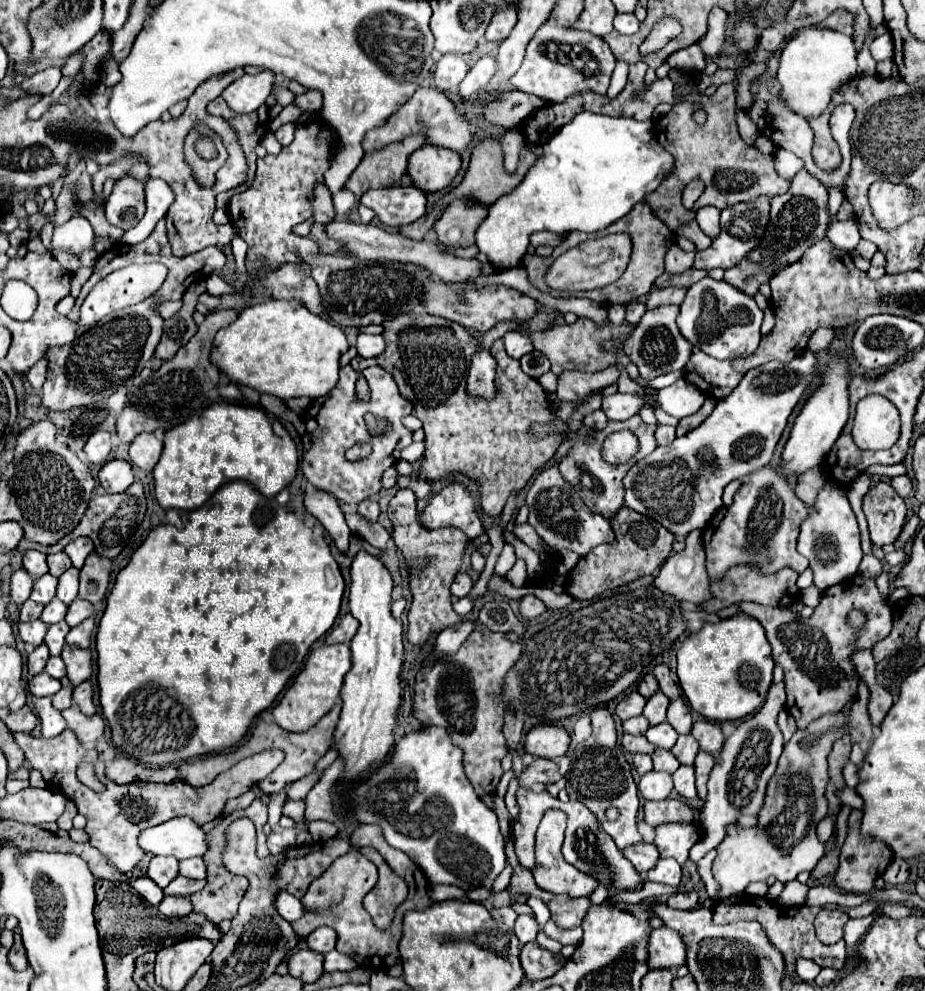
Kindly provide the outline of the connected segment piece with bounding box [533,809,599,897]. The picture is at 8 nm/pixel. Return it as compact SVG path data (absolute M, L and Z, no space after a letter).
M547 811L539 831L537 831L537 845L535 845L535 855L537 855L537 869L533 871L533 877L537 881L537 887L541 887L543 891L551 891L551 893L565 893L571 897L583 897L583 895L591 895L595 891L595 887L599 885L599 881L591 875L583 875L579 869L571 867L563 855L561 855L561 845L563 845L563 829L565 829L565 813L563 811Z

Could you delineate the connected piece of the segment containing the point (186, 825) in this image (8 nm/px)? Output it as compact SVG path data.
M175 817L167 823L145 829L139 835L139 847L153 855L173 855L177 859L201 857L207 851L205 833L187 817Z

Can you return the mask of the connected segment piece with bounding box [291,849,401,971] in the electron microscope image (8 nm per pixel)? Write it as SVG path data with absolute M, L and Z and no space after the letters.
M351 849L347 855L335 859L335 863L311 883L307 893L301 897L301 903L305 907L305 913L301 919L293 921L293 931L299 935L299 939L307 939L311 931L315 931L321 925L327 925L337 931L339 941L337 949L349 957L353 957L359 967L367 967L371 971L387 969L399 961L399 939L401 939L401 919L393 921L387 929L377 929L369 917L369 913L363 909L361 901L369 893L369 887L375 885L375 865L365 859L359 849Z

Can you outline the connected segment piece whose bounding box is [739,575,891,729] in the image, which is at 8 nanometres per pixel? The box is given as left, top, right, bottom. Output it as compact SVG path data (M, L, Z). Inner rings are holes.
M861 575L823 591L823 599L809 619L785 607L771 609L757 603L741 603L739 607L763 625L769 645L773 647L773 659L785 669L785 709L795 717L797 729L805 729L811 721L827 713L841 711L855 697L859 675L851 663L853 653L871 649L891 631L891 609L883 603L875 581L865 581ZM853 609L865 611L865 627L851 627L847 623L847 615Z

